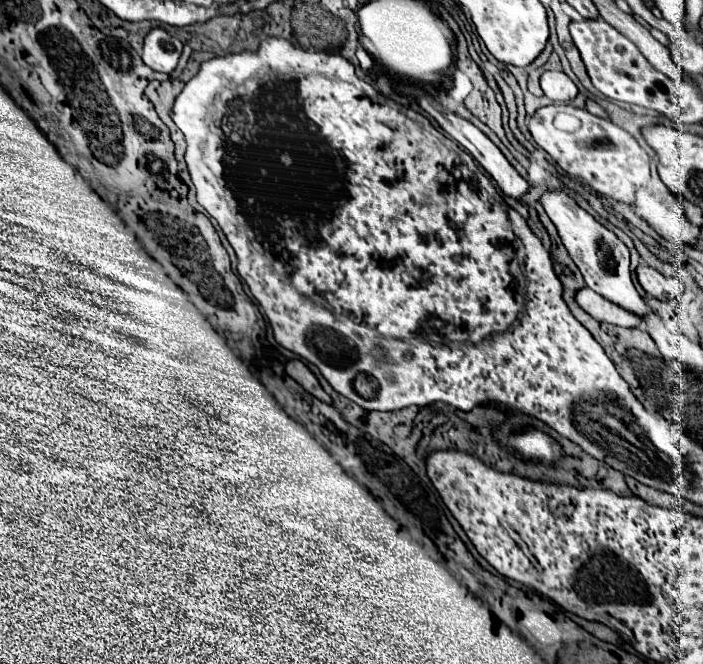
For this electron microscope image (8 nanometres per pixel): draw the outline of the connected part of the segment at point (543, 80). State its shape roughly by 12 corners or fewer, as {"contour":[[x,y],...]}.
{"contour":[[544,71],[540,85],[556,103],[578,95],[574,81],[560,71]]}

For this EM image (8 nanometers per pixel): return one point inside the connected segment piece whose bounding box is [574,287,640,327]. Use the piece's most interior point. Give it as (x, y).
(596, 305)

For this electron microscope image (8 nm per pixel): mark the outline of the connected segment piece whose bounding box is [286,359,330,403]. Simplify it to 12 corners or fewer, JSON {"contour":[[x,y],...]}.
{"contour":[[300,359],[286,363],[286,373],[310,395],[330,403],[316,375]]}

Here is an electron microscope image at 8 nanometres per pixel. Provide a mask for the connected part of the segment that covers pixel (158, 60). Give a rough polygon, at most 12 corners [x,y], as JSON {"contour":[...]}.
{"contour":[[156,27],[144,39],[142,61],[172,73],[182,41]]}

